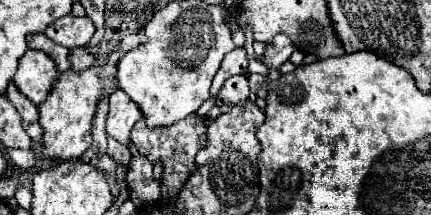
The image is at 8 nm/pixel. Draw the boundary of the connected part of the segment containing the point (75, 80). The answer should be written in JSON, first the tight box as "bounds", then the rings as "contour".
{"bounds":[38,32,144,160],"contour":[[[142,32],[130,34],[124,40],[120,40],[120,48],[114,50],[114,54],[108,56],[106,66],[94,66],[82,72],[66,70],[58,74],[58,80],[54,82],[54,90],[50,90],[50,96],[38,106],[40,112],[40,124],[44,128],[44,144],[42,150],[46,156],[54,156],[60,160],[78,160],[92,144],[92,120],[96,114],[96,106],[104,96],[110,96],[112,92],[118,90],[118,76],[116,76],[116,66],[118,60],[142,44],[144,36]]]}

